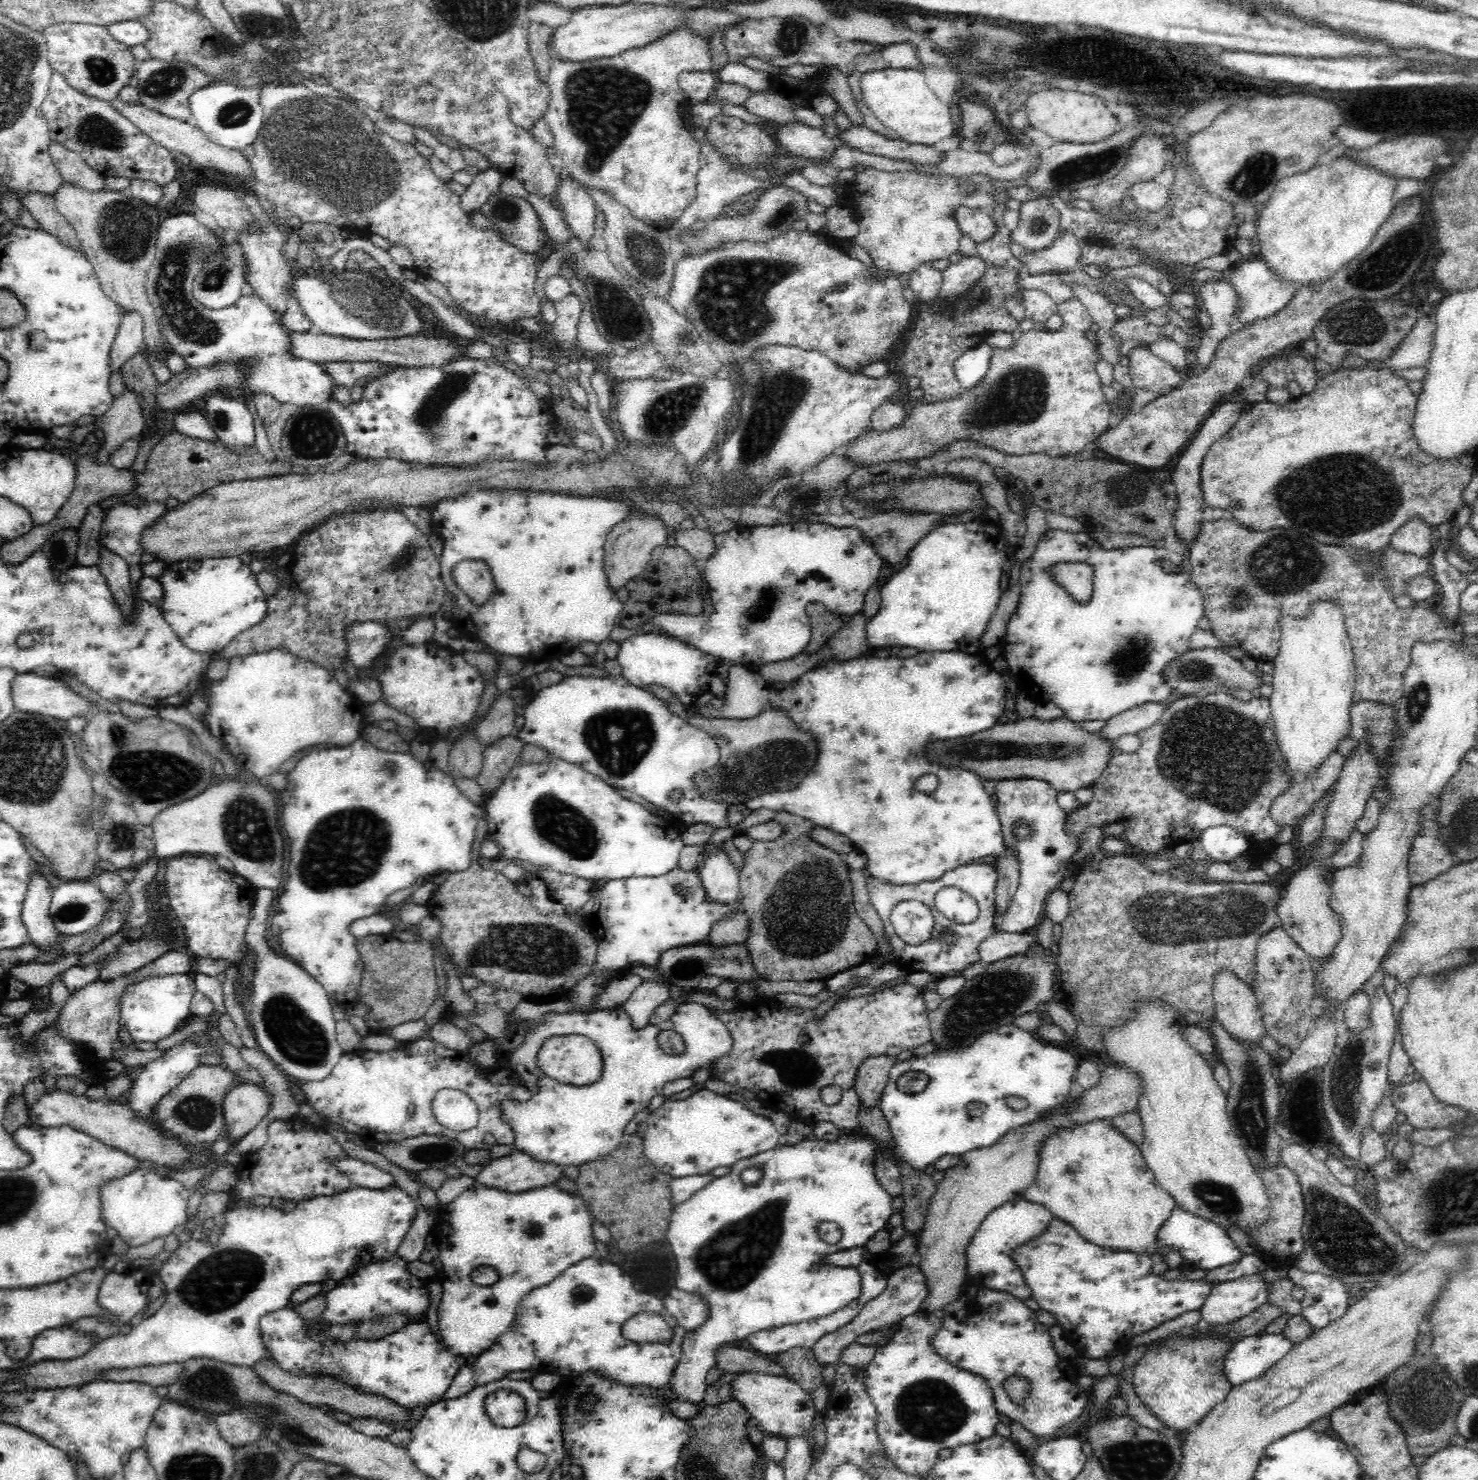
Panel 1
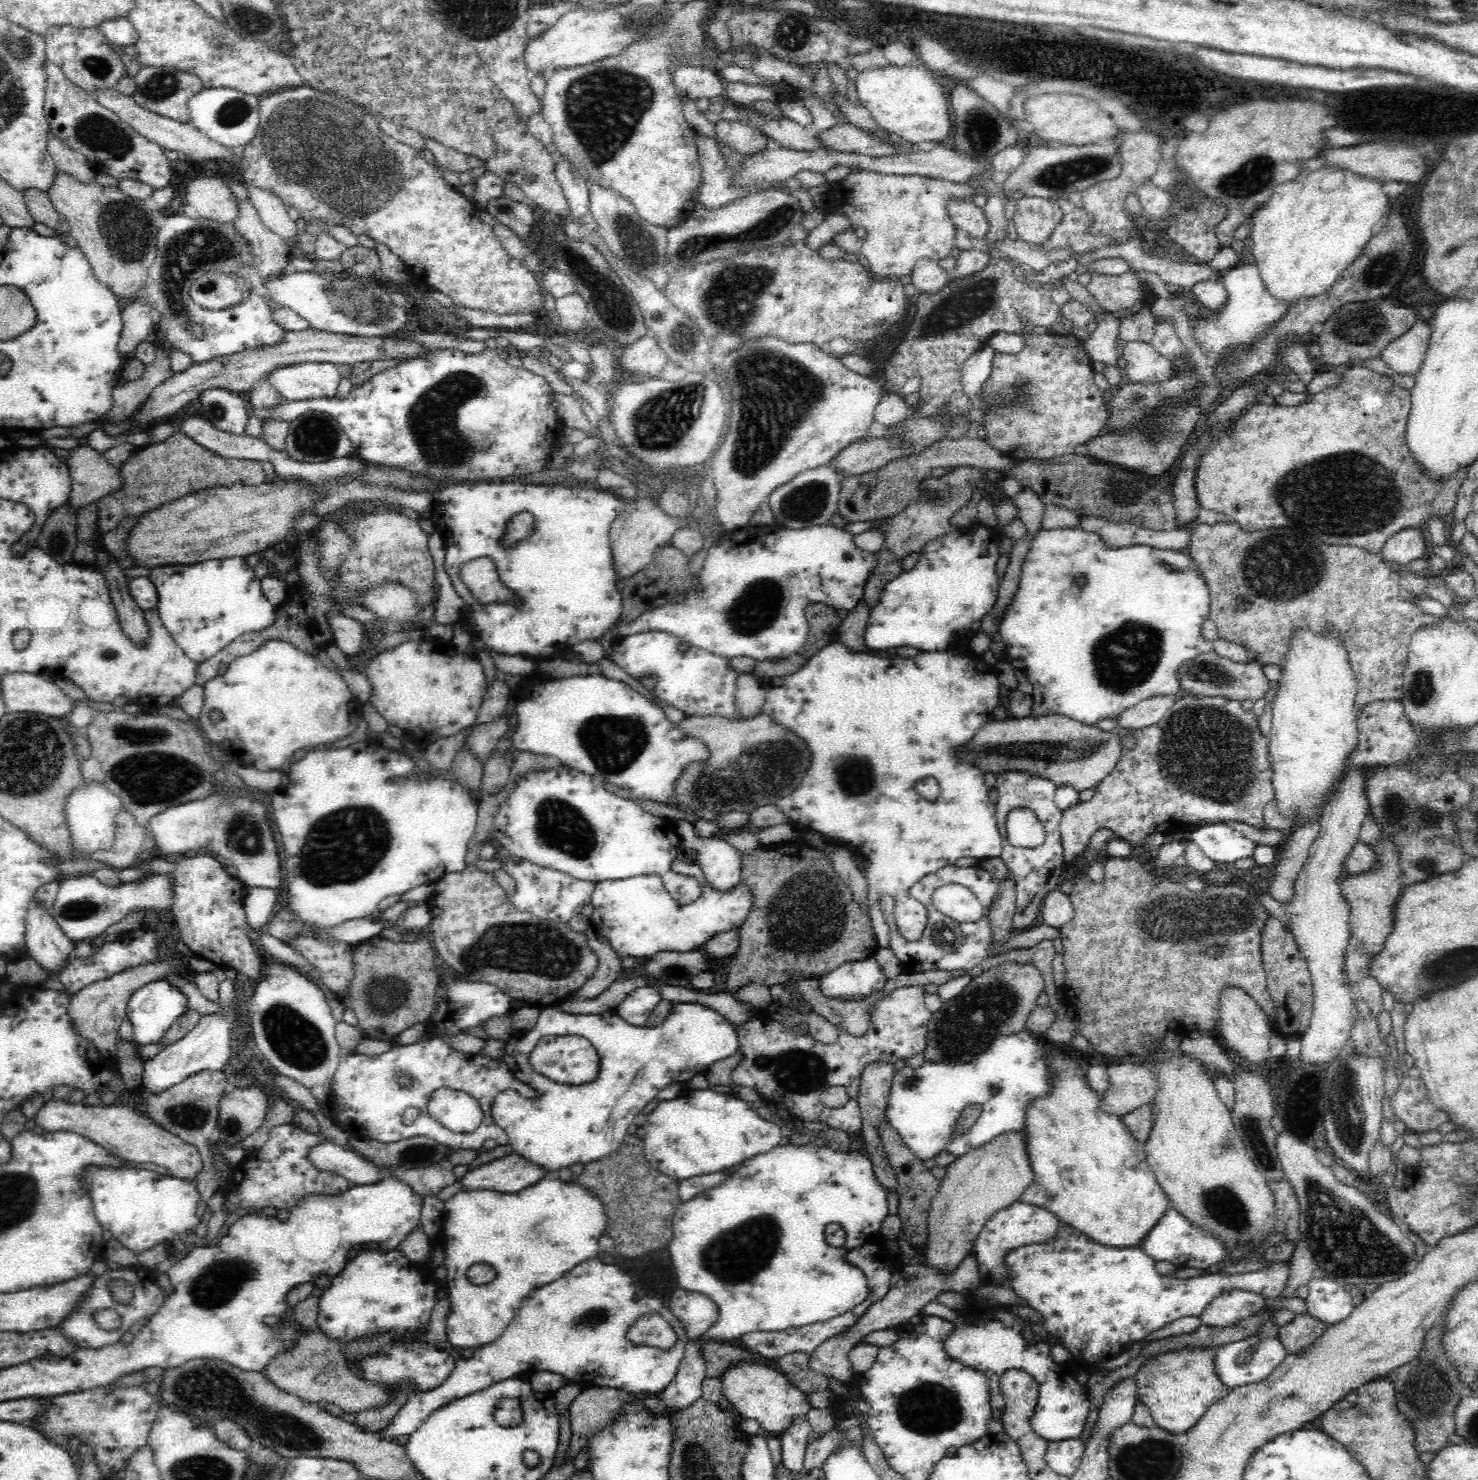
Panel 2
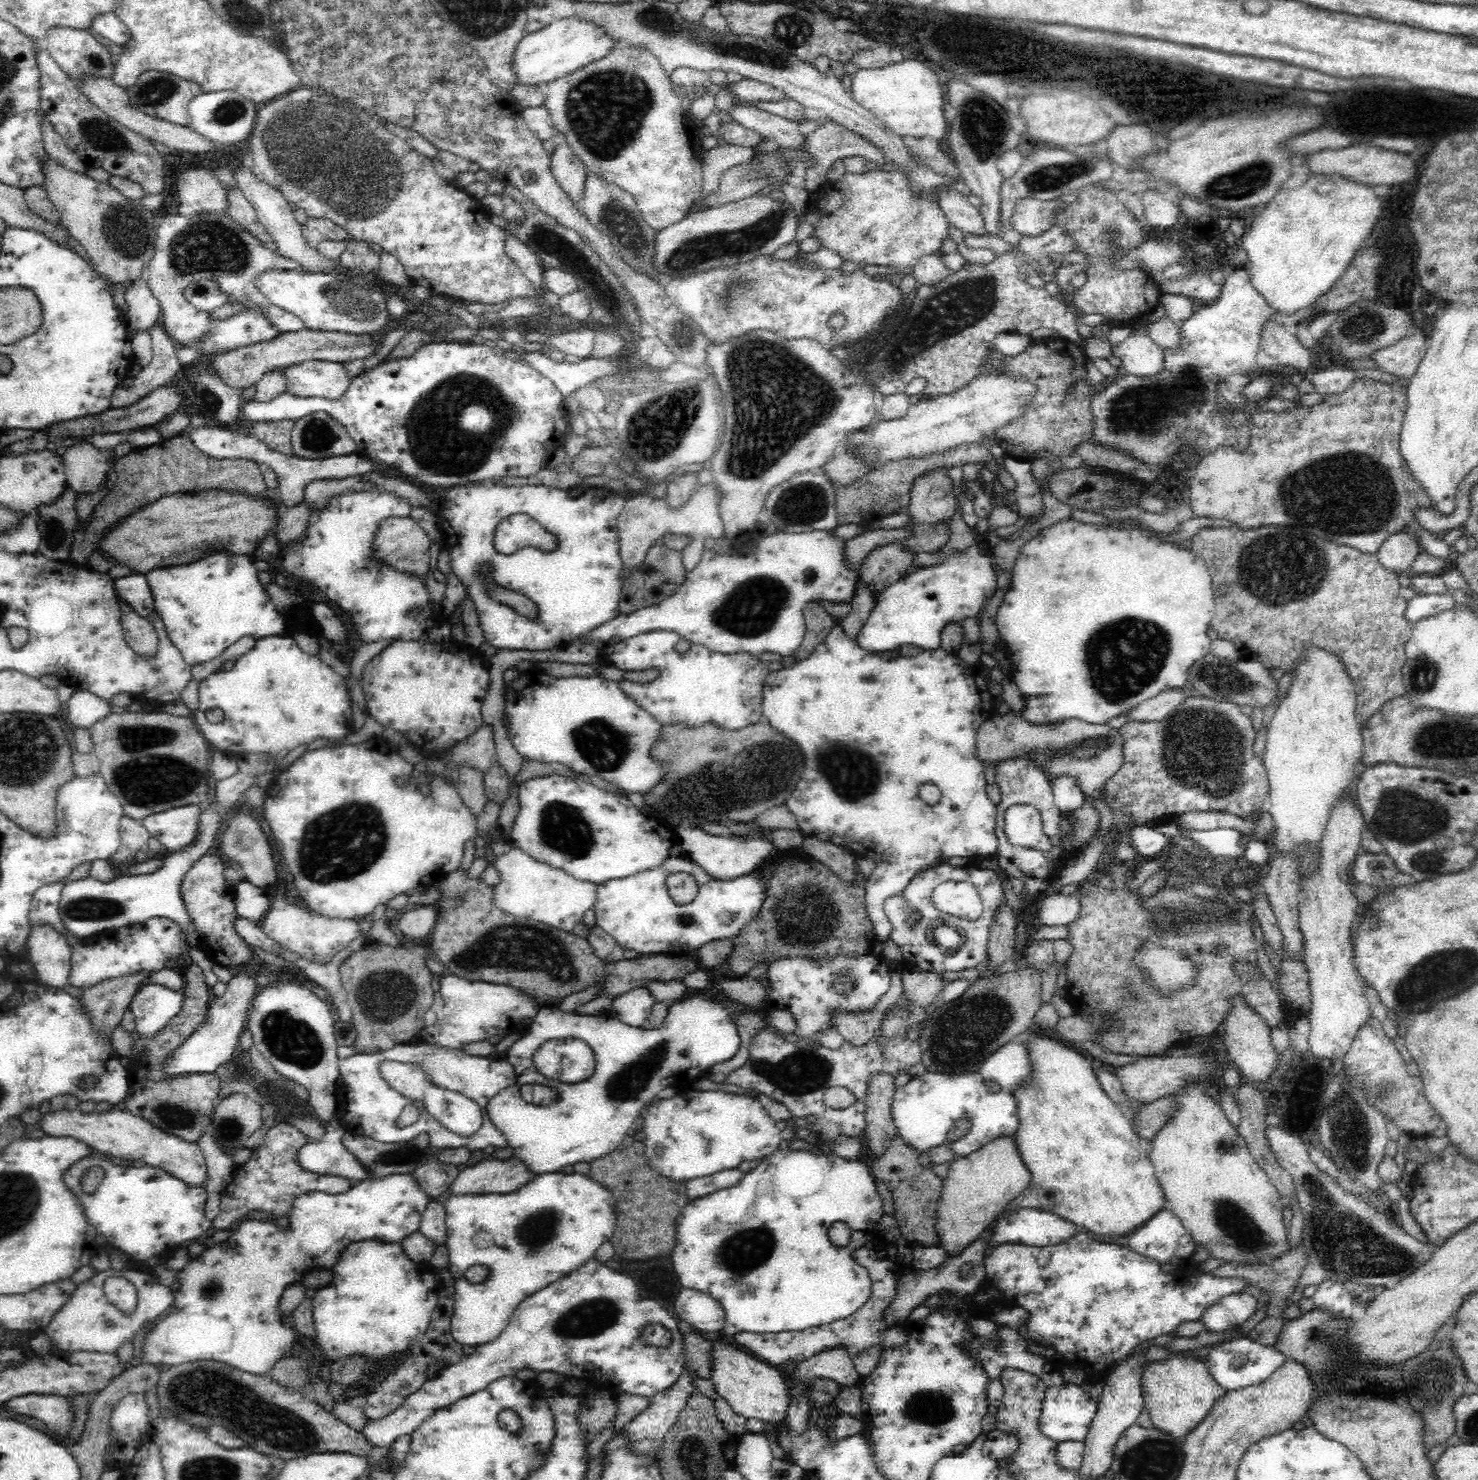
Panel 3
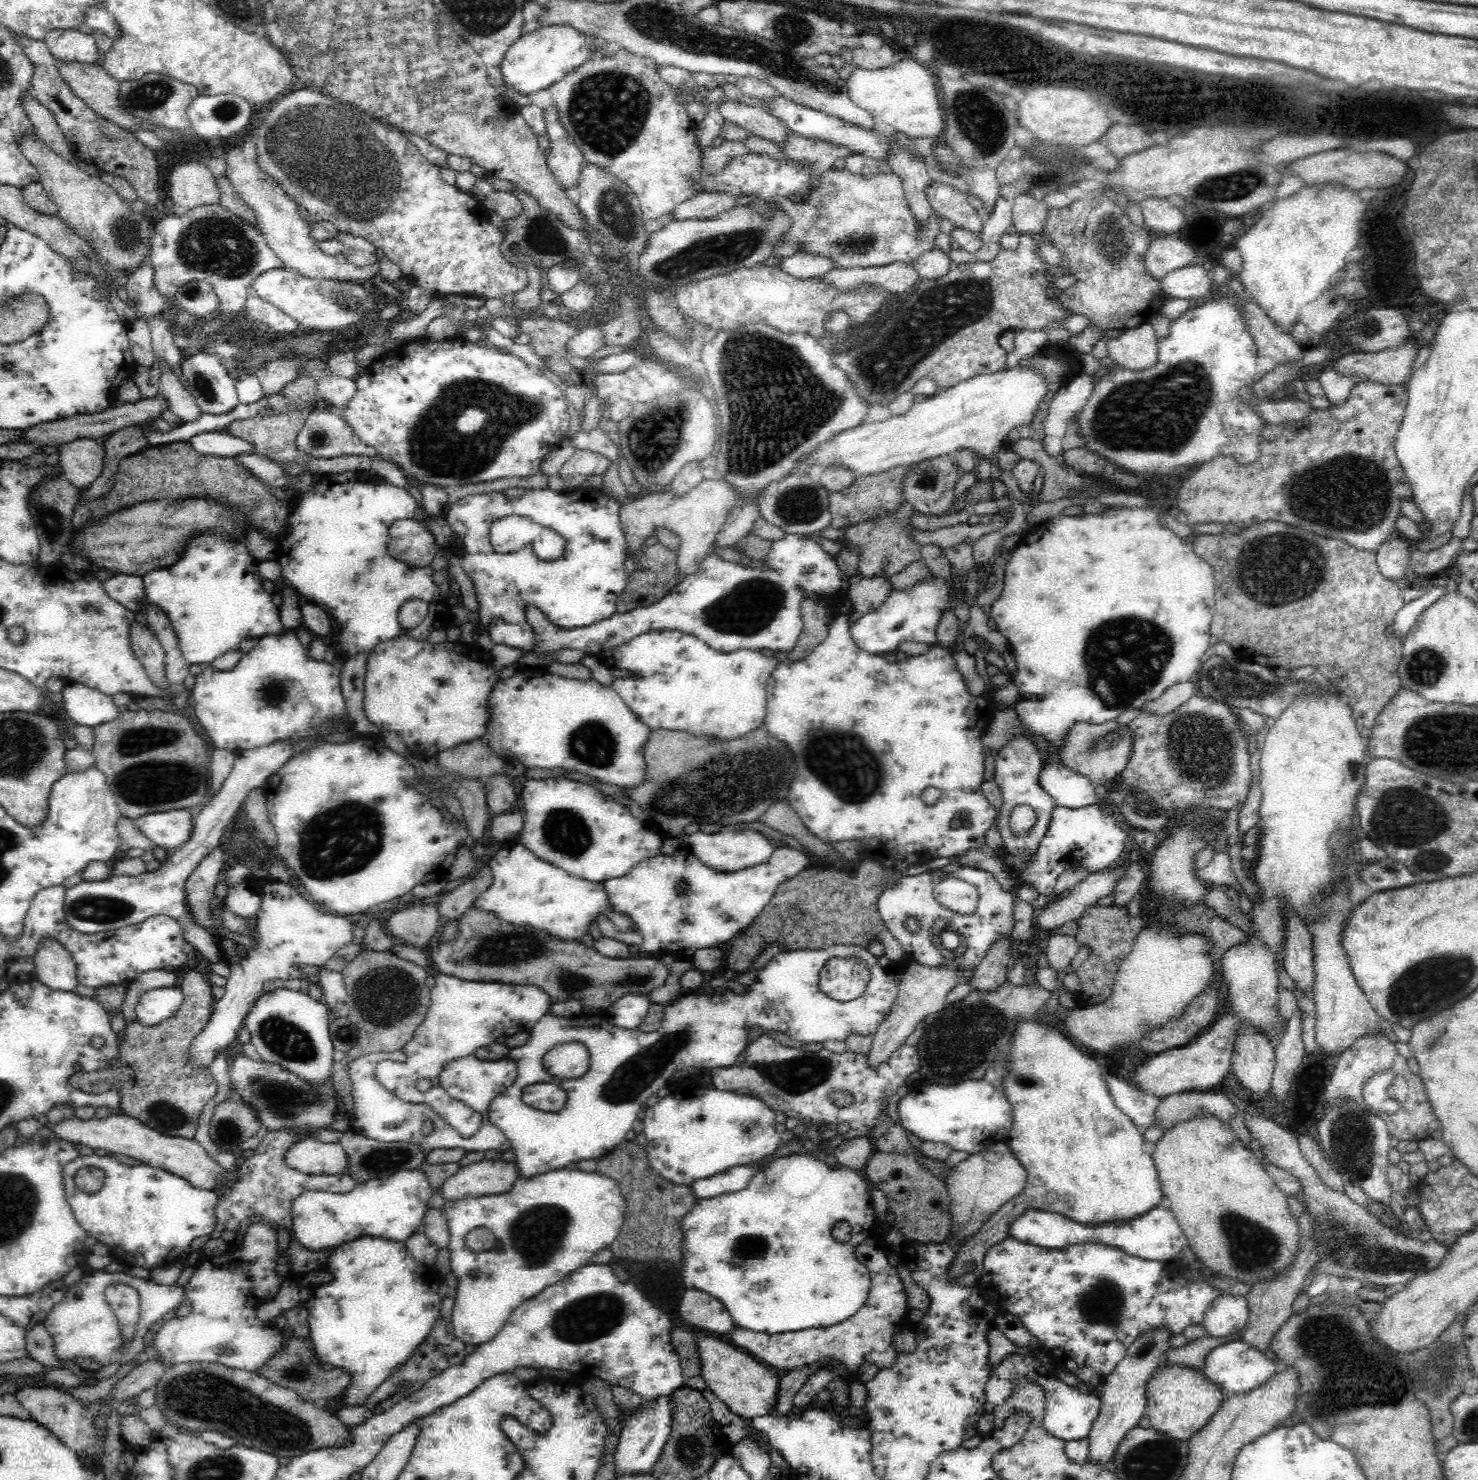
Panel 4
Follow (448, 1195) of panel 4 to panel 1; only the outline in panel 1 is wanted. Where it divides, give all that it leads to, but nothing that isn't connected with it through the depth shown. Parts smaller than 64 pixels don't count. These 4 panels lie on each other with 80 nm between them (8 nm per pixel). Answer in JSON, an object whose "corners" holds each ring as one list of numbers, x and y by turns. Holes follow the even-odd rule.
{"corners":[[513,1150,509,1155,492,1159,474,1176,475,1186,495,1187,496,1190,516,1194,556,1182,562,1167,540,1162,523,1151]]}

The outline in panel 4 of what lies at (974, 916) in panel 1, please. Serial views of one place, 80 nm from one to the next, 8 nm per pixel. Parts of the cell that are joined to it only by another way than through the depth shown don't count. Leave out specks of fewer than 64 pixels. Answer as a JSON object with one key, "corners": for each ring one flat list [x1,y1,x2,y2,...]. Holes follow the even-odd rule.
{"corners":[[945,878,933,890,936,900,958,914,968,914,976,908,978,895,976,887,956,878]]}

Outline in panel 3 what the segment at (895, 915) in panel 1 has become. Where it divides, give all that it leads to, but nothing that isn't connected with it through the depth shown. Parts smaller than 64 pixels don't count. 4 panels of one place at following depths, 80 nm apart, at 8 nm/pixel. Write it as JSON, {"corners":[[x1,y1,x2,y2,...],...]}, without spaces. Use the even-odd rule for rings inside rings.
{"corners":[[833,618,834,622,832,630,828,633,822,644,814,649,814,652,801,661,785,664,776,672,771,672,766,678,763,686,763,716,770,723,770,726,784,736,792,739,796,743,796,747,803,754,804,768,800,772,800,780,796,784,796,788,790,792,790,796,786,799,785,806,792,812,796,818,798,826,802,830,805,838,815,837,823,842,830,842,834,845,850,848,850,852,858,856,859,852,864,852,864,857,871,858,876,862,876,870,870,876,868,884,866,884,866,910,871,916,874,925,877,940,882,943,889,943,890,921,884,915,882,910,882,902,886,898,900,894,909,886,911,879,926,871,930,864,942,862,946,858,954,858,954,856,966,857,994,857,997,852,998,840,995,836,995,825,997,816,997,806,993,805,984,788,987,784,985,779,985,764,976,756,977,732,980,726,987,720,990,720,996,713,994,711,995,697,990,693,986,686,986,678,988,675,994,675,984,667,980,662,971,667,964,665,955,652,949,653,942,647,934,650,923,650,922,654,914,657,896,658,896,660,888,660,884,662,876,653,869,653,867,650,860,648,854,639,850,638,843,629,842,618],[923,784,934,784,941,790,941,797,936,805,926,805,919,797,919,788]]}

